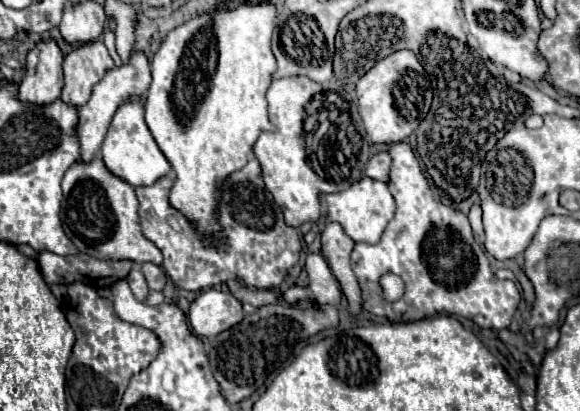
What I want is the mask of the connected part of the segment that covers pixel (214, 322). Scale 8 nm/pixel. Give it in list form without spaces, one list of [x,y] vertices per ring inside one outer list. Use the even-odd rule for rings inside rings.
[[[208,289],[188,311],[190,327],[200,337],[214,337],[244,319],[242,303],[228,291]]]

